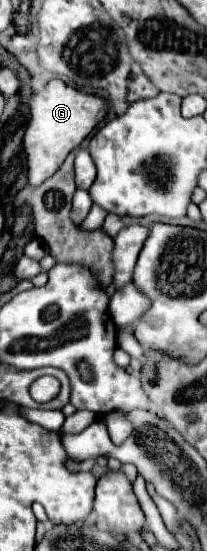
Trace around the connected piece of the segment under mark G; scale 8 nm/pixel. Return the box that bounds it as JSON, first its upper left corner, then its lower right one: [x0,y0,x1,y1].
[22,79,108,187]

